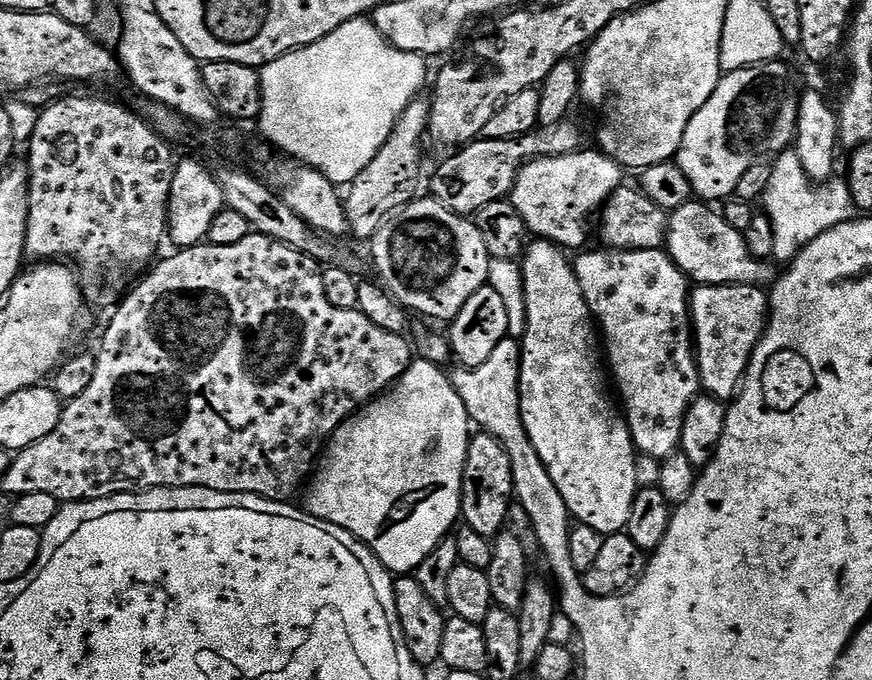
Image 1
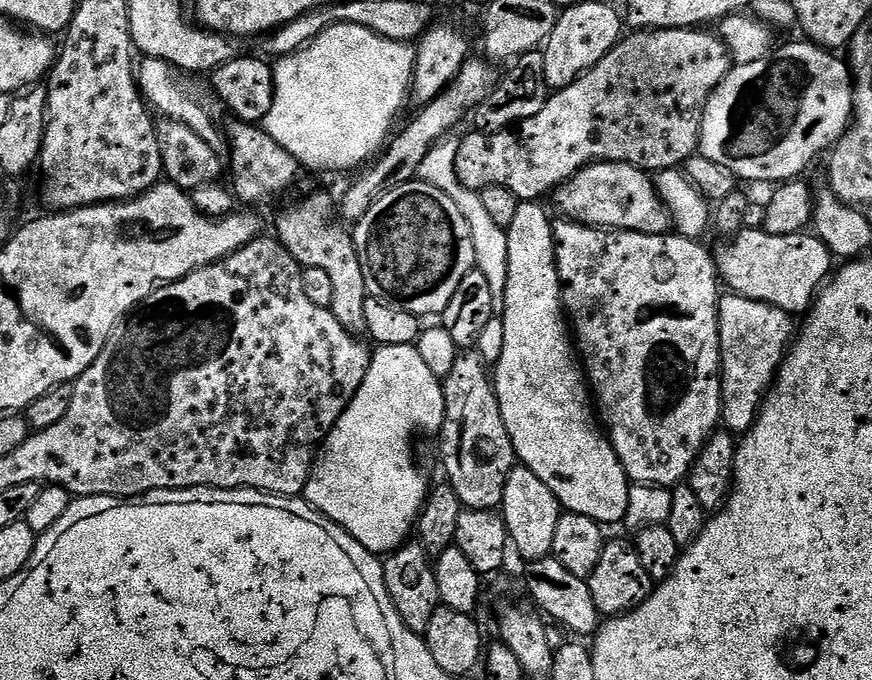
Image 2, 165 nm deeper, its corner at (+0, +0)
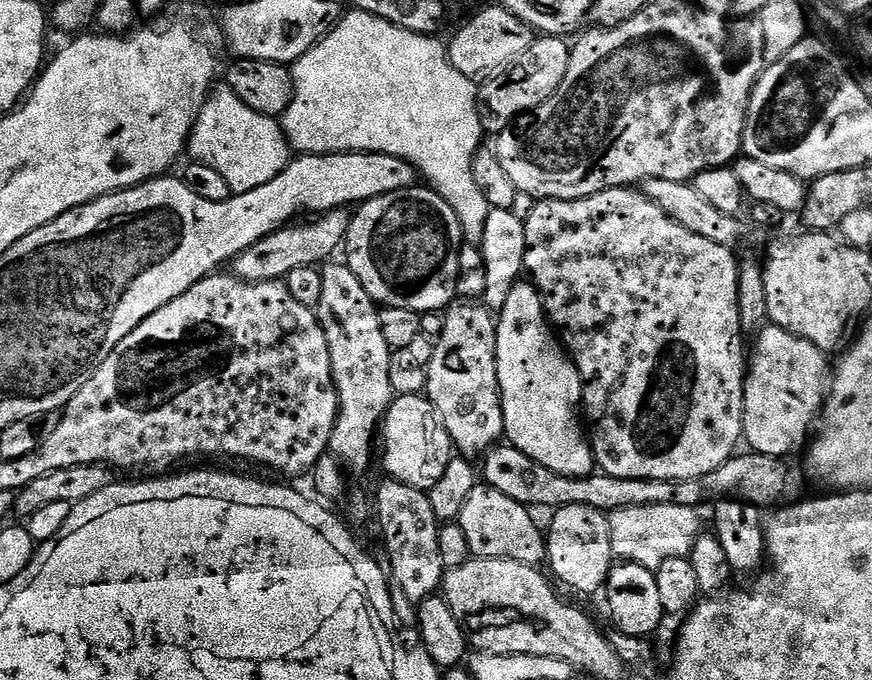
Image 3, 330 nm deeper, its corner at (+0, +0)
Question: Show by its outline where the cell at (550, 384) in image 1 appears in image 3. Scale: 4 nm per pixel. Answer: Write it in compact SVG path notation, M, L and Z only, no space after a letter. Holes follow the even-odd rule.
M530 282L514 283L496 316L496 382L500 387L507 443L554 474L593 475L591 443L580 437L582 420L578 409L582 404L584 381L545 316L544 304Z

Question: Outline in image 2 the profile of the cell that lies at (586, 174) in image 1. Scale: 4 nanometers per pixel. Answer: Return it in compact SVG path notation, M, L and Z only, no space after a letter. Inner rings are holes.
M609 160L587 164L556 189L554 199L563 219L591 228L641 232L651 236L663 236L672 228L672 218L656 193L655 179L633 164Z

